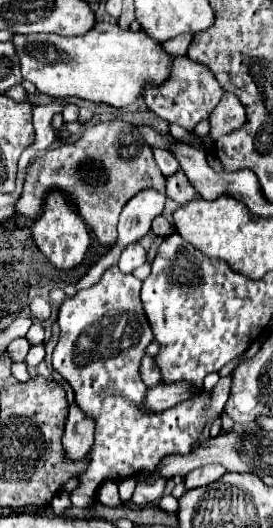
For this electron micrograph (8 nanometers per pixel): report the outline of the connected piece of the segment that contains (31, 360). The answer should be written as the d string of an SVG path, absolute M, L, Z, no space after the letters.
M34 345L34 347L30 347L30 351L26 355L26 365L36 367L42 359L44 359L44 345Z

